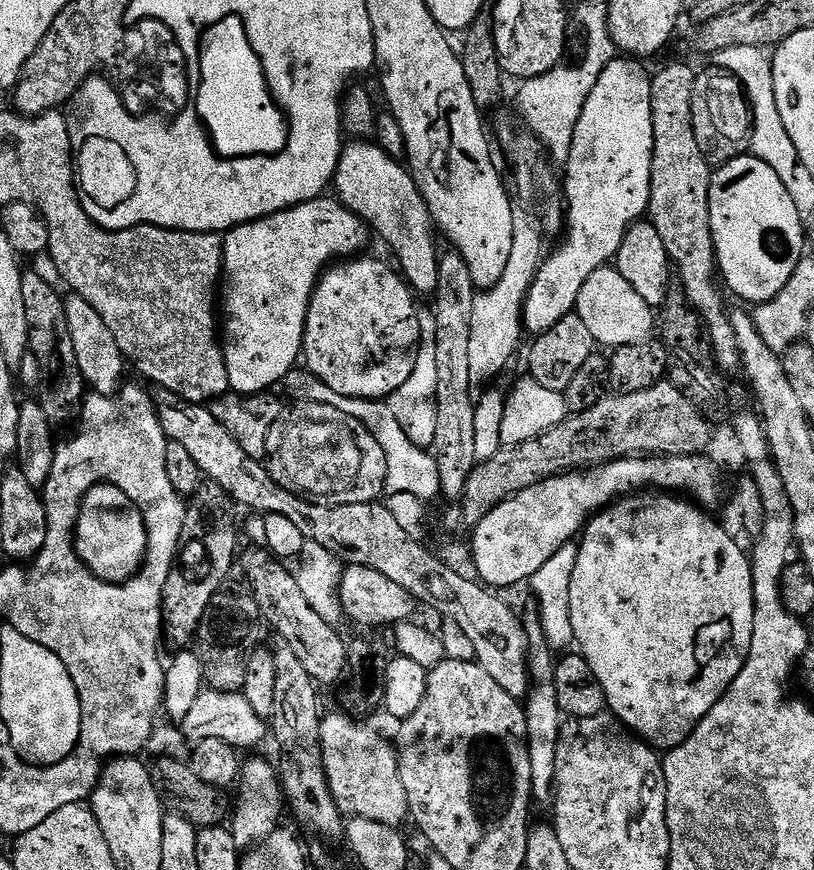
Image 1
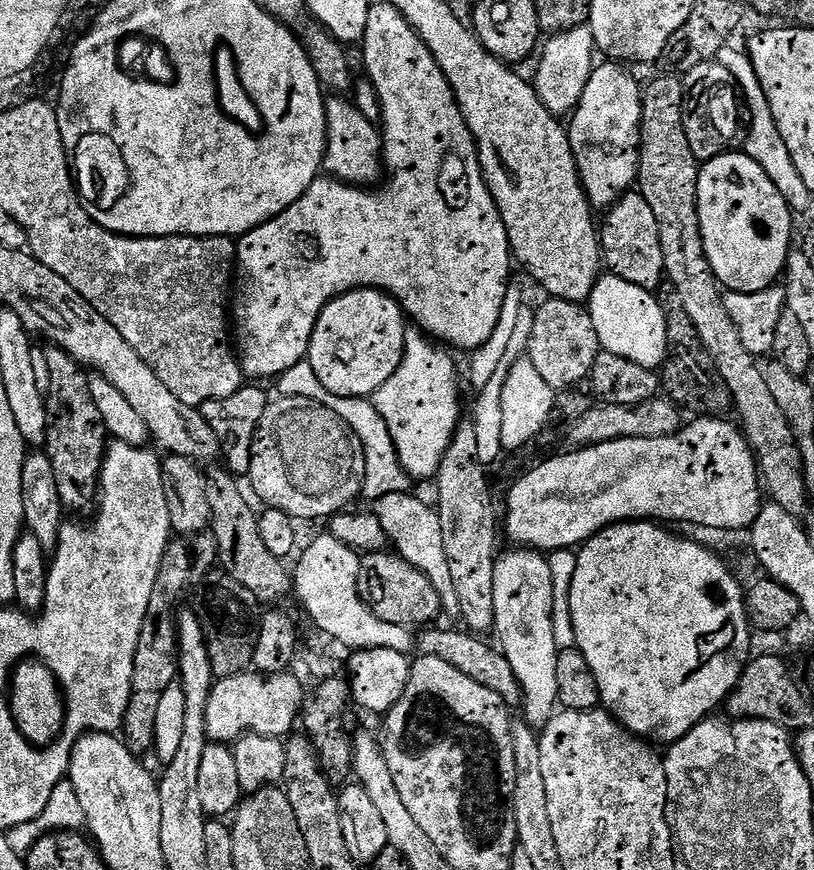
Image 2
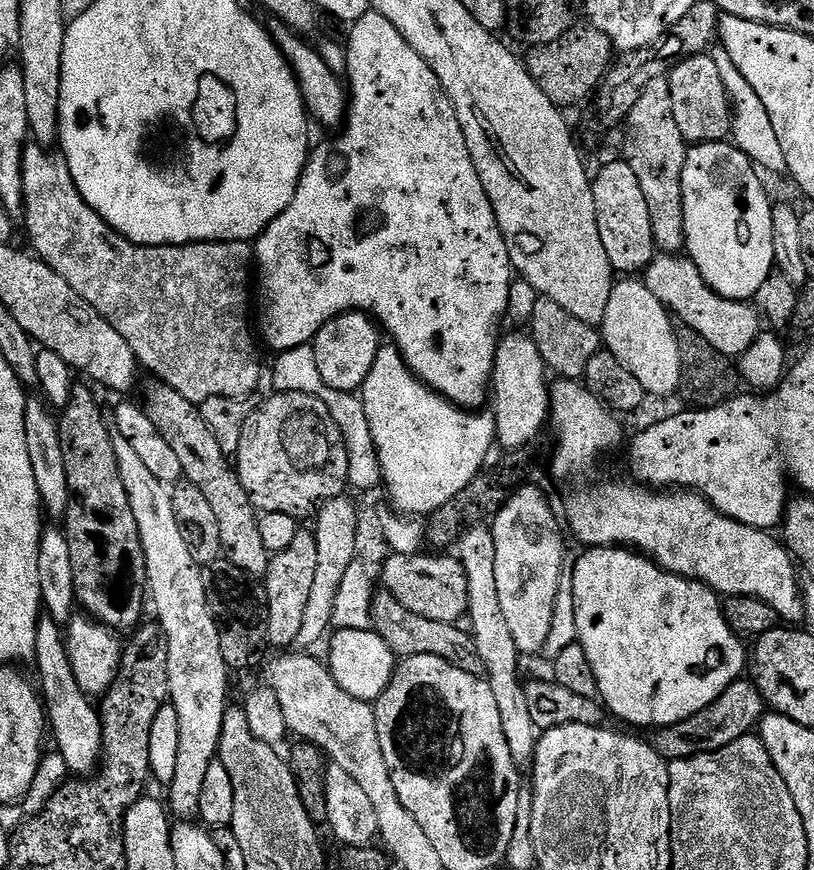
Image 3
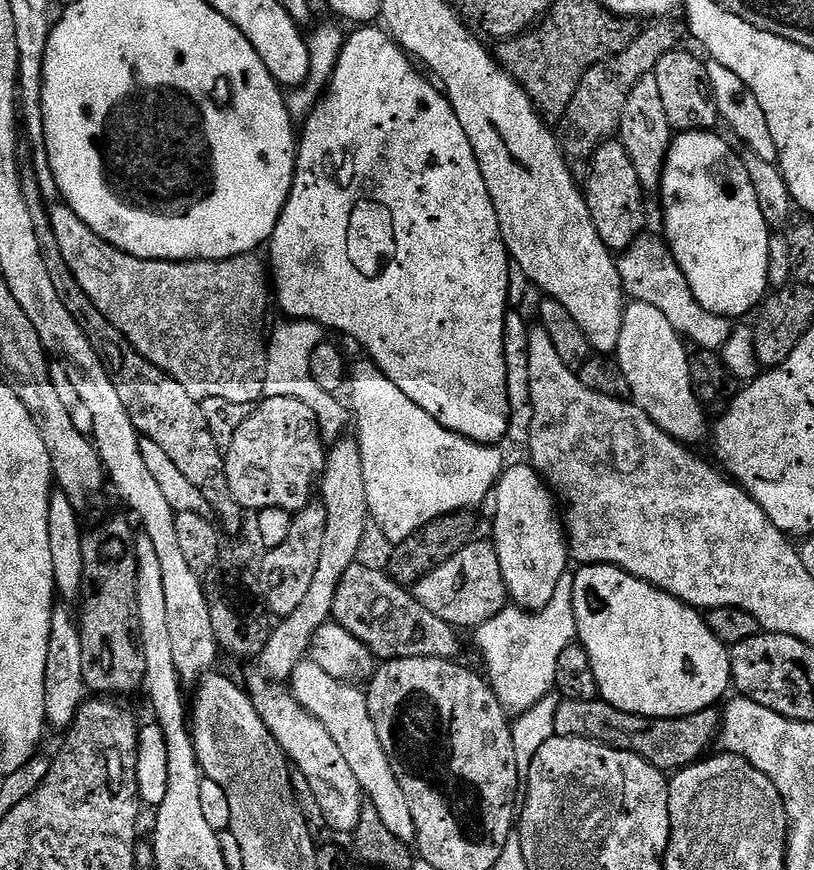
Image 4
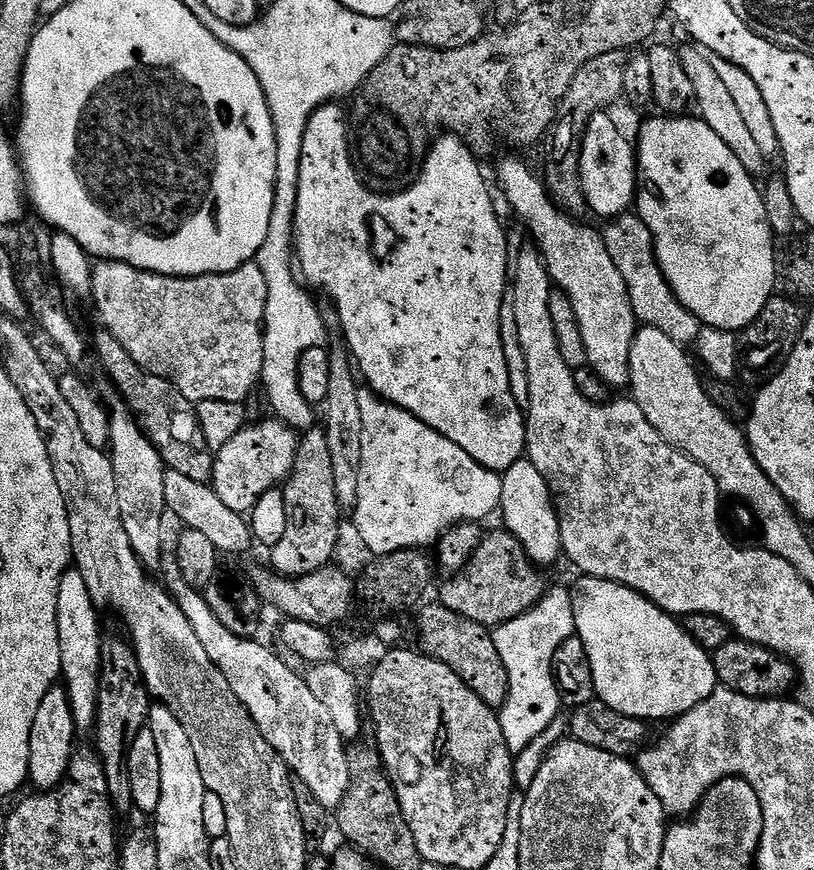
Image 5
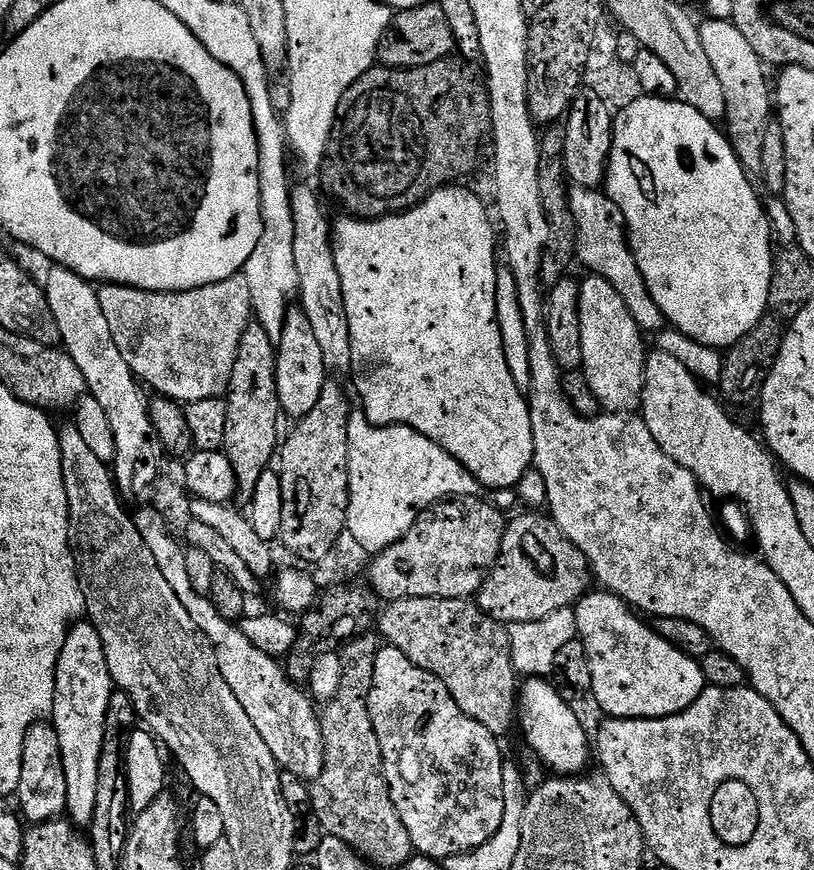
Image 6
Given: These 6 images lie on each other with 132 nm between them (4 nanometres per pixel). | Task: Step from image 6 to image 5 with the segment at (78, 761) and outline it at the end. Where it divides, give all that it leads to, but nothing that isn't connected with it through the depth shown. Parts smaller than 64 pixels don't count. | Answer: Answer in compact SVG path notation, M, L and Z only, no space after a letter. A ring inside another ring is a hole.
M74 566L64 573L58 586L58 642L60 643L60 675L68 692L72 718L77 729L91 729L96 722L96 699L100 685L100 616L95 602L86 590L82 574Z

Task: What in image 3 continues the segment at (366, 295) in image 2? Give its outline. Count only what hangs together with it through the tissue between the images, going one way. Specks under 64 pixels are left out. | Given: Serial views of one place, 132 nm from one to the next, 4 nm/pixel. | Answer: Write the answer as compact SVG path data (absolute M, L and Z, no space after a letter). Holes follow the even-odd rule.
M348 314L326 322L322 330L318 330L310 347L316 356L318 370L326 382L336 392L355 393L363 389L366 374L374 366L374 358L378 358L378 350L382 343L382 332L367 314Z

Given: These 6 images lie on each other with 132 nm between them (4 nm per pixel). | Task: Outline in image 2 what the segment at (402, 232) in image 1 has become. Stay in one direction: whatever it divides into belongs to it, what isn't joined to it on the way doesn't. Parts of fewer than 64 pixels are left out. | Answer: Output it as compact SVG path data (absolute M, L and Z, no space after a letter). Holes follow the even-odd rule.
M336 94L325 103L328 141L324 147L323 171L343 184L370 186L382 174L382 132L351 99Z

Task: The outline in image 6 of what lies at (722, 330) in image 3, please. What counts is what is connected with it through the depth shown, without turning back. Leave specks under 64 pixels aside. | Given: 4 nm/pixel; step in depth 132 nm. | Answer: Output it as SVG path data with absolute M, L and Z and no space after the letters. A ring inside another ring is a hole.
M573 187L570 192L574 218L577 220L576 260L588 267L593 276L606 278L622 294L622 302L630 310L634 322L638 322L641 332L655 334L664 331L666 321L662 310L658 310L658 302L650 298L650 290L646 286L646 278L642 278L642 270L638 270L638 262L628 243L628 229L624 227L624 215L618 210L613 200L609 200L603 191L595 188Z

